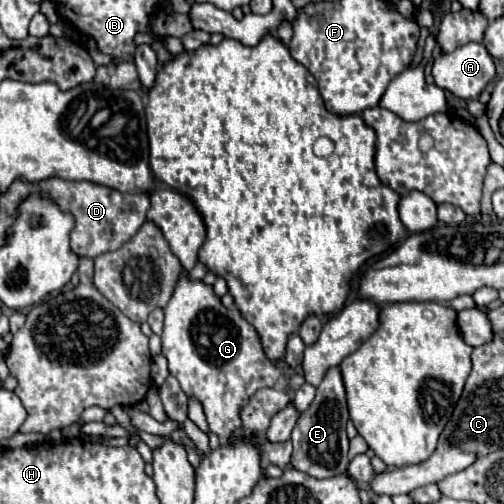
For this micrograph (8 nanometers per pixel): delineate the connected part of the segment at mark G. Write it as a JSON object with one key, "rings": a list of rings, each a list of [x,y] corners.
{"rings":[[[183,274],[165,306],[165,328],[161,334],[163,356],[169,362],[169,374],[181,384],[181,390],[201,402],[213,434],[227,442],[231,430],[241,430],[241,410],[261,388],[271,388],[283,374],[285,362],[269,362],[253,326],[237,312],[227,310],[213,294],[211,286],[191,282]]]}

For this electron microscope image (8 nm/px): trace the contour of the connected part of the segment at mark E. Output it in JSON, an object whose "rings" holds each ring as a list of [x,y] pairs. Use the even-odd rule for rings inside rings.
{"rings":[[[333,366],[327,370],[323,382],[317,388],[317,396],[313,404],[309,406],[307,412],[303,412],[295,424],[295,430],[291,434],[293,440],[293,458],[291,464],[313,476],[313,478],[327,478],[335,474],[345,474],[347,472],[347,450],[349,450],[349,440],[345,434],[345,424],[349,420],[347,404],[345,404],[345,388],[343,388],[343,378],[341,370]]]}

